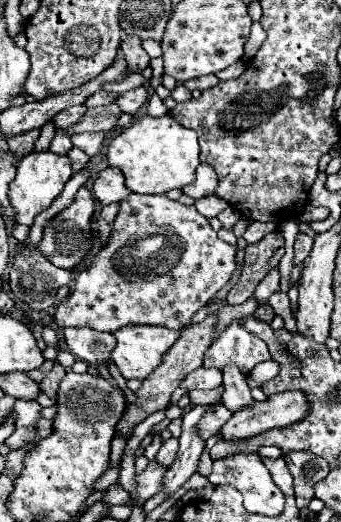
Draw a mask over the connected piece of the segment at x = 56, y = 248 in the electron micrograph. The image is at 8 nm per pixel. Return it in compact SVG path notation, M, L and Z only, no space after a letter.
M81 187L77 191L75 199L71 201L71 205L67 205L67 209L63 209L63 213L59 213L59 217L55 217L55 221L51 221L51 225L47 225L37 249L57 267L63 267L63 269L77 267L77 263L91 249L91 213L93 213L93 209L95 209L95 201L93 201L91 191L87 187Z

